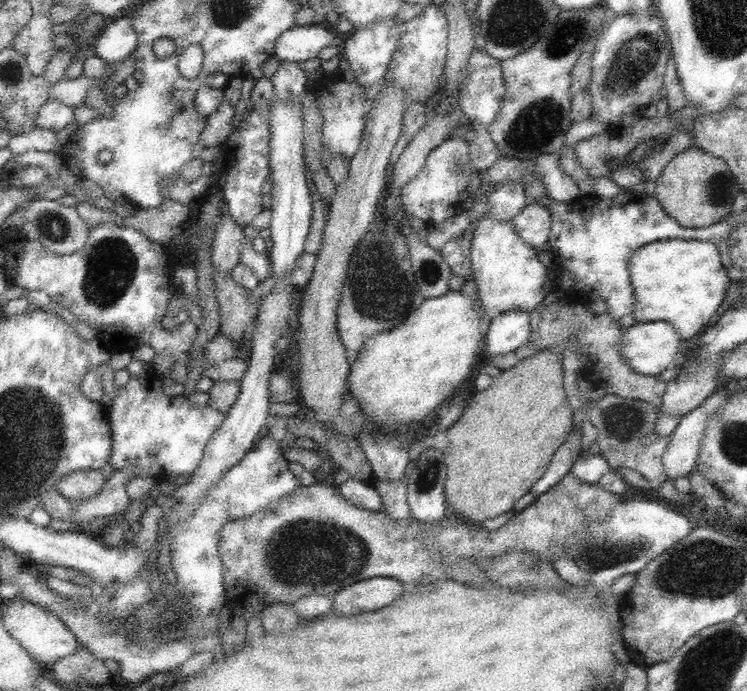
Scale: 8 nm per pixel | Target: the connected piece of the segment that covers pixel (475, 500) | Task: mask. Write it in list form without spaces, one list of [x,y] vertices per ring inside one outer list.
[[[540,351],[524,358],[516,366],[502,373],[488,390],[476,392],[456,424],[448,430],[448,444],[443,463],[447,468],[444,496],[452,514],[478,526],[487,518],[498,517],[513,510],[514,504],[534,483],[542,478],[553,454],[567,440],[573,430],[574,416],[563,386],[563,355],[554,351]]]

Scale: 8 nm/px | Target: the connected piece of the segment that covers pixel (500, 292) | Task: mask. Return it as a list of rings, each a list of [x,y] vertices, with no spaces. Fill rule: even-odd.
[[[485,214],[471,240],[470,259],[473,280],[484,308],[492,308],[498,313],[516,309],[530,312],[554,286],[549,279],[550,272],[540,262],[537,249],[520,239],[512,221],[500,222]]]

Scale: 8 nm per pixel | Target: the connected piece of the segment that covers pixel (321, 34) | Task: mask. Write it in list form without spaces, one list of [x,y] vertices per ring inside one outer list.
[[[328,22],[324,26],[313,23],[306,26],[293,25],[277,38],[274,55],[280,60],[297,63],[316,58],[322,48],[338,41],[328,28]]]

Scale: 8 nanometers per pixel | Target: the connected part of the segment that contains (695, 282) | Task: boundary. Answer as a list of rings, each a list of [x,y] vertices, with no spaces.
[[[672,238],[650,242],[630,254],[628,269],[630,284],[634,291],[632,314],[637,322],[666,321],[674,327],[678,338],[684,343],[696,334],[704,332],[706,324],[714,322],[716,311],[724,301],[731,282],[722,264],[718,247],[713,242],[702,240]]]

